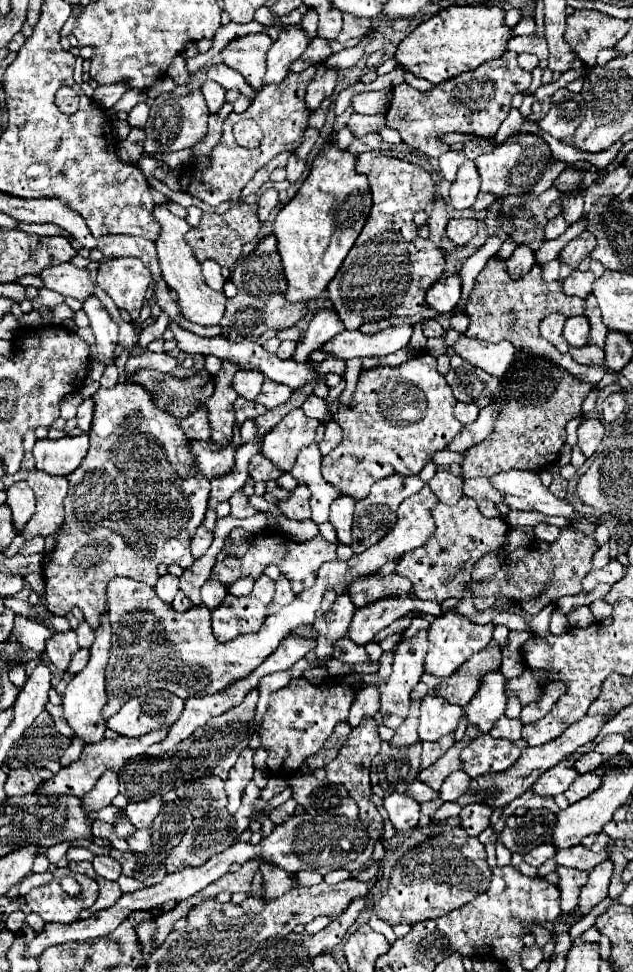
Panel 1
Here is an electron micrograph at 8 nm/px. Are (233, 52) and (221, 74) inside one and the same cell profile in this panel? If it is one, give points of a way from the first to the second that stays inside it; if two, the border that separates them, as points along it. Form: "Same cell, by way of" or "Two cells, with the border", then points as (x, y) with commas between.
Two cells, with the border (219, 60), (228, 67), (238, 71), (238, 73), (241, 73), (244, 79), (257, 92)

